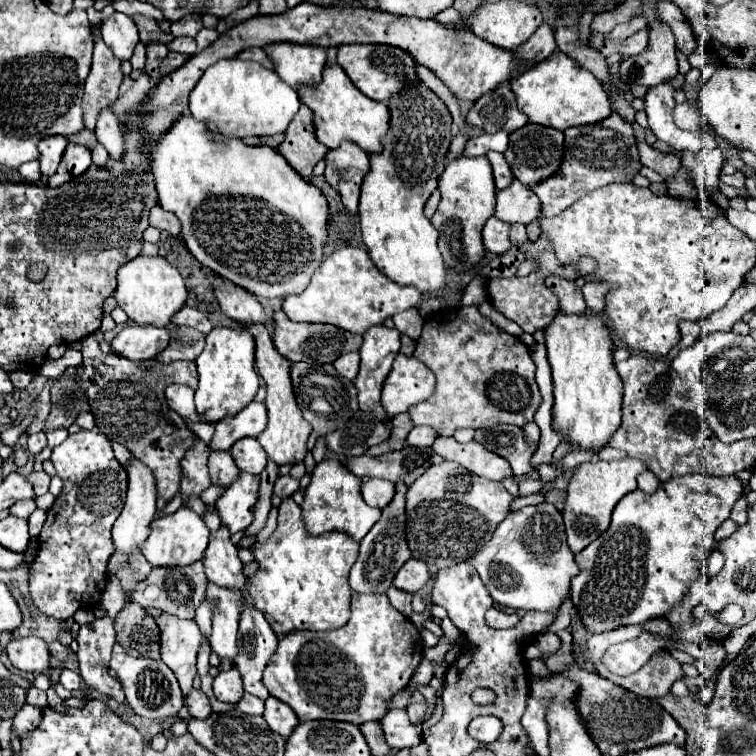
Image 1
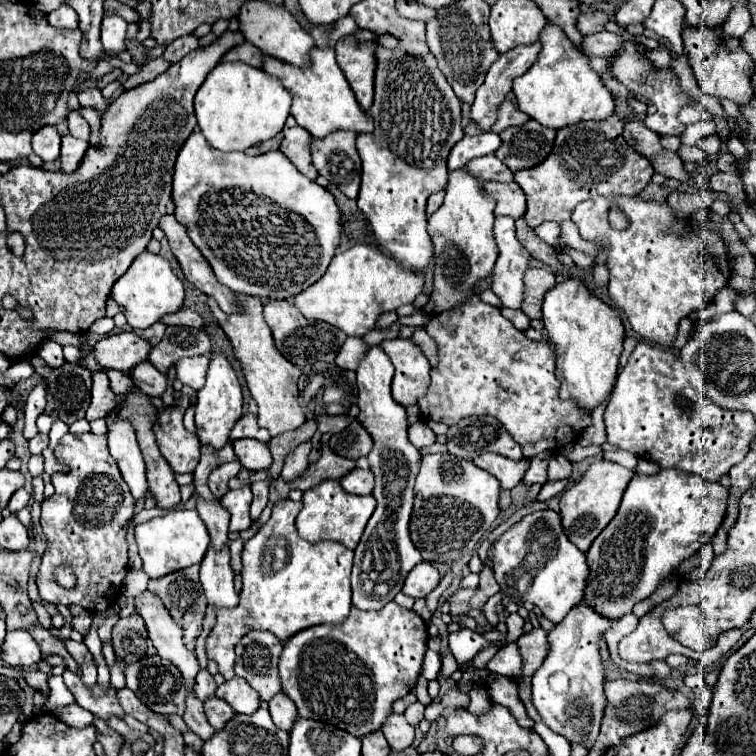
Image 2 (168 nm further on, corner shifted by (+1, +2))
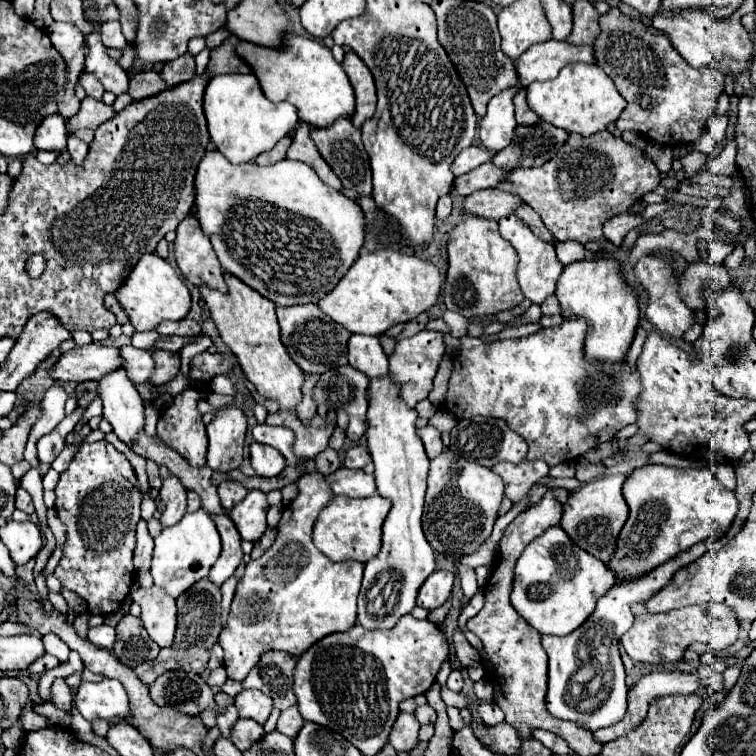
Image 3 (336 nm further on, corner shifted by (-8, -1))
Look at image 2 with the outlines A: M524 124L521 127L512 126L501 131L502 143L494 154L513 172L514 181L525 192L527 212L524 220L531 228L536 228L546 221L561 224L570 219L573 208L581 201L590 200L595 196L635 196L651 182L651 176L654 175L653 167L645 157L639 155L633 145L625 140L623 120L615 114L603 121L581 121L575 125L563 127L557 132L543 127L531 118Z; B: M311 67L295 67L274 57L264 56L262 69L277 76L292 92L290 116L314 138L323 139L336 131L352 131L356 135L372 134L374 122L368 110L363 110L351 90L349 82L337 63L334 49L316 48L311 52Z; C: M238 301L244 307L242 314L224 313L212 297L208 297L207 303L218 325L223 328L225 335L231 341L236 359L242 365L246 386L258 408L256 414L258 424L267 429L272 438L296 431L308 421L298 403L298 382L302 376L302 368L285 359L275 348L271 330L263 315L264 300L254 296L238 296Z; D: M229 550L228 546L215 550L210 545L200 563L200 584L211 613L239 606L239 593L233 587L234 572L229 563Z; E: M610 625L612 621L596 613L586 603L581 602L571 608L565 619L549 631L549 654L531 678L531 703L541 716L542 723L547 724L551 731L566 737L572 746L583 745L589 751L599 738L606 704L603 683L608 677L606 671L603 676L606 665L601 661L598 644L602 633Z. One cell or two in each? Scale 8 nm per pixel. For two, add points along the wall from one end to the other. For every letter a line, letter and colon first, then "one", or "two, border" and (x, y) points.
A: two, border (556, 132), (552, 149), (541, 162), (531, 168), (523, 168), (513, 173)
B: one
C: one
D: one
E: one

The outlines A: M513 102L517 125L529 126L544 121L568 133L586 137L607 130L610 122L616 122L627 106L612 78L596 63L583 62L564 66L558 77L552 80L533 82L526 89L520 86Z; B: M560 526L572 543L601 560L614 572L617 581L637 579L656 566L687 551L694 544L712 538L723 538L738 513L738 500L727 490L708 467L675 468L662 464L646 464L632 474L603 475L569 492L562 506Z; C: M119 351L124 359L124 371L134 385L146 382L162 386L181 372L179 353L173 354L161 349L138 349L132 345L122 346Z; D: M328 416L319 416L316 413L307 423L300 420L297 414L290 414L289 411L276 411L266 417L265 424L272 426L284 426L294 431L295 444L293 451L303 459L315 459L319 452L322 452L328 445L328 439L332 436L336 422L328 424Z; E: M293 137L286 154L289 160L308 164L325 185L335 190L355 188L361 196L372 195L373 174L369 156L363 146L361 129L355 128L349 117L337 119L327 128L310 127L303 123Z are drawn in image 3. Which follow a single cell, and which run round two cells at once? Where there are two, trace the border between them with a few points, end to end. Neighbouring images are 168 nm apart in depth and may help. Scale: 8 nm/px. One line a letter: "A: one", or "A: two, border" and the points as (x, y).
A: two, border (525, 89), (527, 105), (541, 120)
B: two, border (627, 476), (621, 494), (627, 503), (628, 515), (619, 531), (615, 549), (607, 565)
C: two, border (151, 351), (151, 358), (154, 361), (154, 371), (150, 376), (151, 382)
D: one
E: two, border (311, 127), (308, 134), (311, 141), (323, 160), (340, 180), (343, 187)

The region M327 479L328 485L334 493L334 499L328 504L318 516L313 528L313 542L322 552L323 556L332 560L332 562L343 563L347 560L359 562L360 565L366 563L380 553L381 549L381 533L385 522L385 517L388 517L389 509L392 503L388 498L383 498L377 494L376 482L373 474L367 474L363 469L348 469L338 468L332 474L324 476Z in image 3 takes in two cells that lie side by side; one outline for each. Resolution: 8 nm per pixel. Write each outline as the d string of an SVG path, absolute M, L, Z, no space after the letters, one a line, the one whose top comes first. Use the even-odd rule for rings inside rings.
M338 468L332 474L324 476L335 496L346 496L353 499L364 499L374 496L377 493L376 482L373 474L367 474L363 469Z
M377 493L364 499L334 495L332 502L322 509L318 520L315 521L313 542L323 556L332 562L353 560L360 565L366 565L372 557L380 553L381 533L391 507L391 501Z

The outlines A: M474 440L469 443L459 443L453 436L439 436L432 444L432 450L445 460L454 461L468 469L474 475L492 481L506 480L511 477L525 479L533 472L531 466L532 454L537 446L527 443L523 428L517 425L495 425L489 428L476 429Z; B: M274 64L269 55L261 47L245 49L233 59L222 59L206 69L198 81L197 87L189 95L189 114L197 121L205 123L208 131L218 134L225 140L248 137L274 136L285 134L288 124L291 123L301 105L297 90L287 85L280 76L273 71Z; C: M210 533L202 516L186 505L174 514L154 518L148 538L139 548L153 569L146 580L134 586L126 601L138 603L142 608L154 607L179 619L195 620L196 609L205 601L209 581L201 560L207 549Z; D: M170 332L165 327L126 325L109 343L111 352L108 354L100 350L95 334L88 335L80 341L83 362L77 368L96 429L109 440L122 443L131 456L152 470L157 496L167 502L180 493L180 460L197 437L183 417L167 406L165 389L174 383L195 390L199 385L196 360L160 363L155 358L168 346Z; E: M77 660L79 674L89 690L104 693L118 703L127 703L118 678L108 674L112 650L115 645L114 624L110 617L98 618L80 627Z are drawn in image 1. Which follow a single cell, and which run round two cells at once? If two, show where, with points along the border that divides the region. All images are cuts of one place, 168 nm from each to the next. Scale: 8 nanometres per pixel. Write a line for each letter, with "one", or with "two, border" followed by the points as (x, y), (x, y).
A: two, border (473, 441), (476, 440), (492, 452), (499, 454), (509, 464), (515, 476)
B: two, border (236, 57), (259, 62), (272, 69)
C: two, border (200, 560), (198, 559), (181, 566), (155, 566), (153, 568)
D: two, border (110, 352), (131, 360), (154, 358)
E: one

